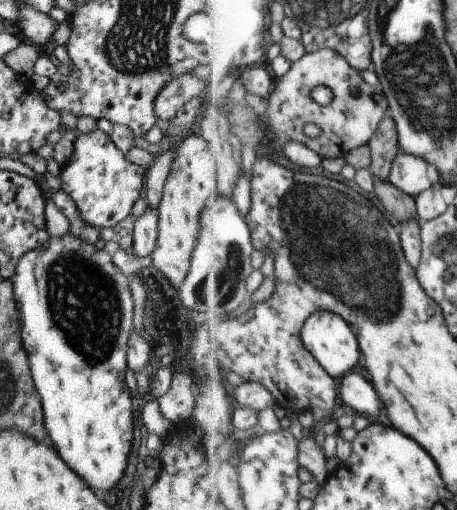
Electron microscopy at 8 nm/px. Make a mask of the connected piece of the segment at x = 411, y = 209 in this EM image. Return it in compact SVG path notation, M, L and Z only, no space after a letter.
M375 180L375 192L385 209L394 215L402 224L418 216L416 197L397 188L391 180Z

